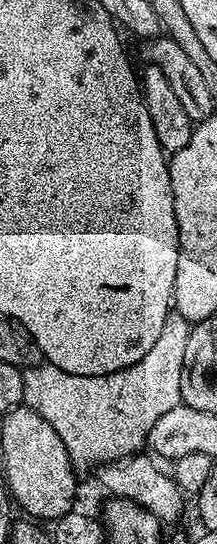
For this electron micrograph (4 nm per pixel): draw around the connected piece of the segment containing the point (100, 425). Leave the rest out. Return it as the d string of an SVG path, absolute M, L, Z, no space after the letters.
M175 310L170 311L155 346L151 346L151 350L147 350L147 354L143 354L139 362L123 370L115 370L111 374L80 376L67 374L67 370L59 370L48 362L32 365L21 373L24 407L35 410L39 418L51 422L51 430L59 434L63 446L67 447L74 469L78 471L83 472L91 467L94 469L108 462L132 456L146 447L151 426L155 426L155 422L163 414L167 414L167 410L175 410L175 406L181 403L183 354L187 354L190 327L190 321L183 319Z

